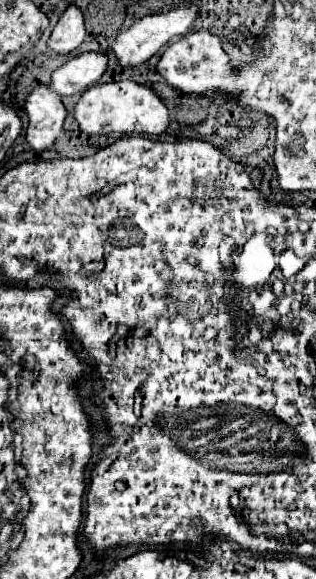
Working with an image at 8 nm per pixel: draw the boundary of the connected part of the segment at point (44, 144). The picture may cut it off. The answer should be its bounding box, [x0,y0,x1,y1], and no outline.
[25,86,67,152]

